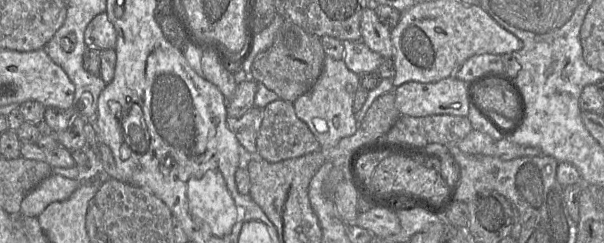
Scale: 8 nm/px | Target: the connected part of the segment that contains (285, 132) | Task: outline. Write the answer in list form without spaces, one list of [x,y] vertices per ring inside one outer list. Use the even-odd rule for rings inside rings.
[[[278,99],[264,108],[263,119],[257,137],[257,152],[264,160],[277,163],[287,159],[318,151],[321,145],[306,123],[300,120],[294,110],[294,104]]]

